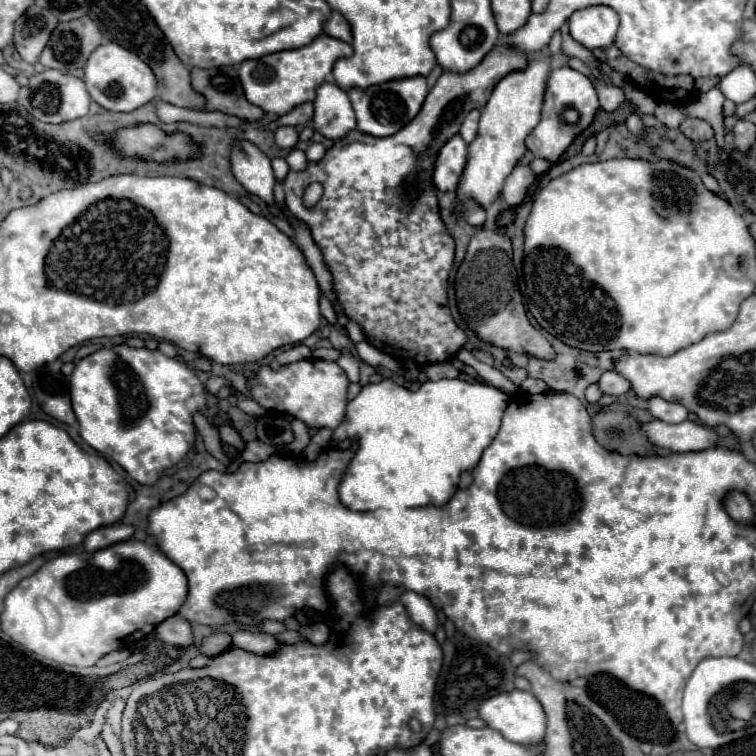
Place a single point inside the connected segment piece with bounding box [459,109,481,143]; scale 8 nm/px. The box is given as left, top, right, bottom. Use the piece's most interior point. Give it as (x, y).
(469, 128)

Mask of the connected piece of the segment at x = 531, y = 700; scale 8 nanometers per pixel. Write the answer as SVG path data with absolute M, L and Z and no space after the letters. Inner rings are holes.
M513 689L511 693L499 693L497 697L489 697L489 701L483 701L477 711L479 717L491 729L501 731L501 735L513 743L531 745L531 743L539 743L545 735L545 713L541 709L541 703L529 691Z

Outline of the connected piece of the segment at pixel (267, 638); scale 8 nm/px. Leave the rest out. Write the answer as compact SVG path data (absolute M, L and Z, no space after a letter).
M237 631L233 635L233 647L245 649L255 655L273 655L273 653L277 653L277 649L281 649L281 641L267 633Z

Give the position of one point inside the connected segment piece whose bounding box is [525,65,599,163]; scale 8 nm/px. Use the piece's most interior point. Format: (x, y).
(570, 104)

